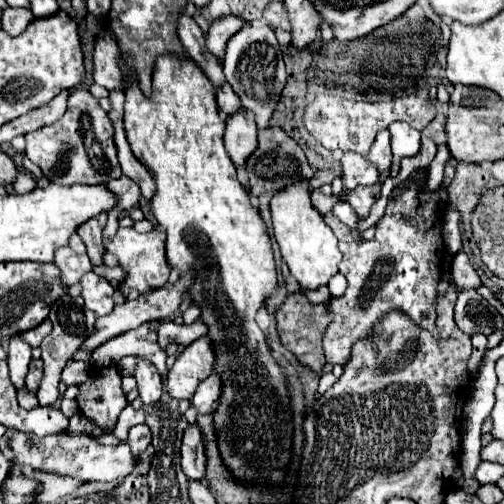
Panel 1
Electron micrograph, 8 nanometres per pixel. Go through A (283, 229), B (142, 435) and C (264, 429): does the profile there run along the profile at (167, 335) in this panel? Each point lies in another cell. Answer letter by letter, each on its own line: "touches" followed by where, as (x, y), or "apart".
A: apart
B: apart
C: touches (203, 324)

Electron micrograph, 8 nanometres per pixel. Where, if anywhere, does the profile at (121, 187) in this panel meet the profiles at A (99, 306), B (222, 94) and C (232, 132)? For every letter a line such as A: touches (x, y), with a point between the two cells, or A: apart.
A: apart
B: apart
C: apart

